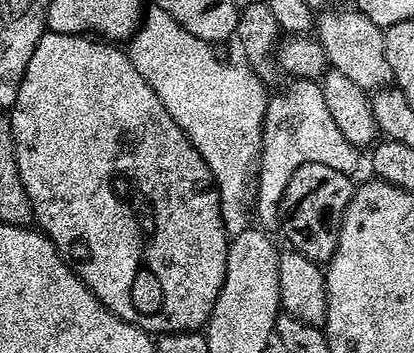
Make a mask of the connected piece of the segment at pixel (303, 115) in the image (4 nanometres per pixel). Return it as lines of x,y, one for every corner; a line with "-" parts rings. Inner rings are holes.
294,79
290,81
287,93
278,93
266,103
266,118
262,124
262,160
258,163
256,178
256,221
263,230
274,231
279,228
282,215
282,196
288,187
288,179
292,179
292,171
296,167
304,167
304,163
324,163
324,167
336,167
336,171
344,171
351,175
357,174
359,146
348,143
340,127
336,127
336,119
328,112
324,104
321,84
317,80

